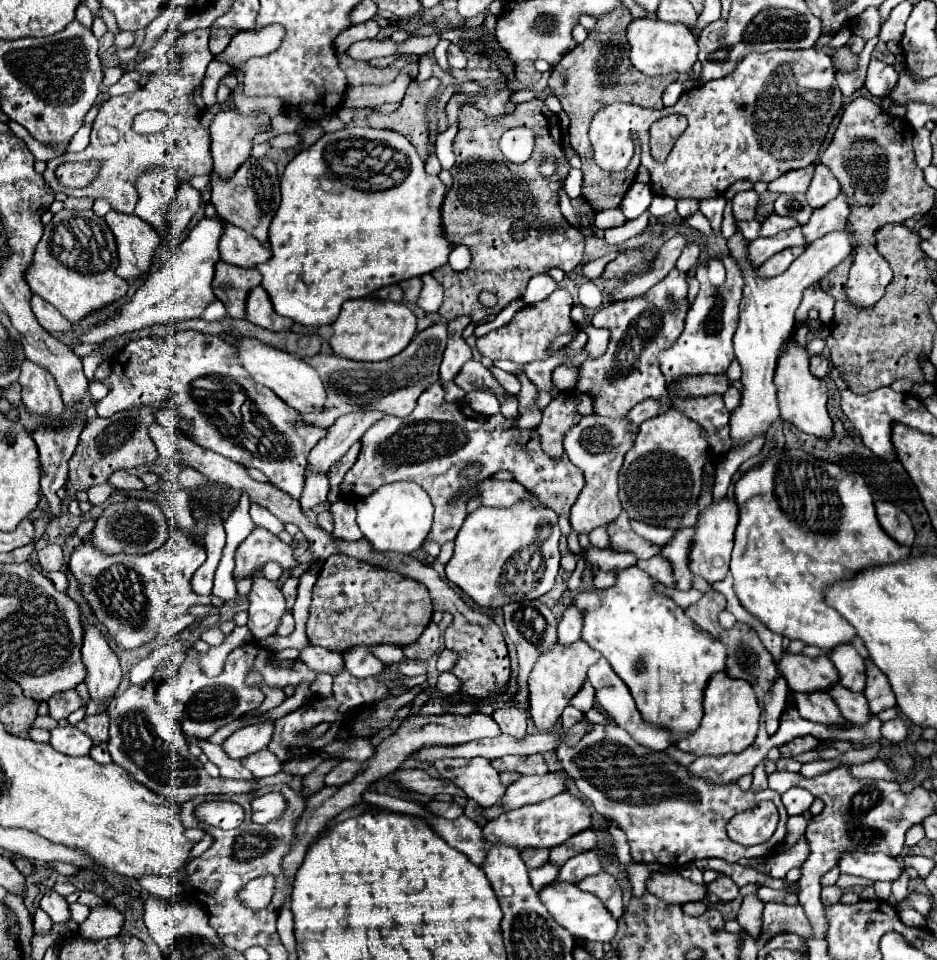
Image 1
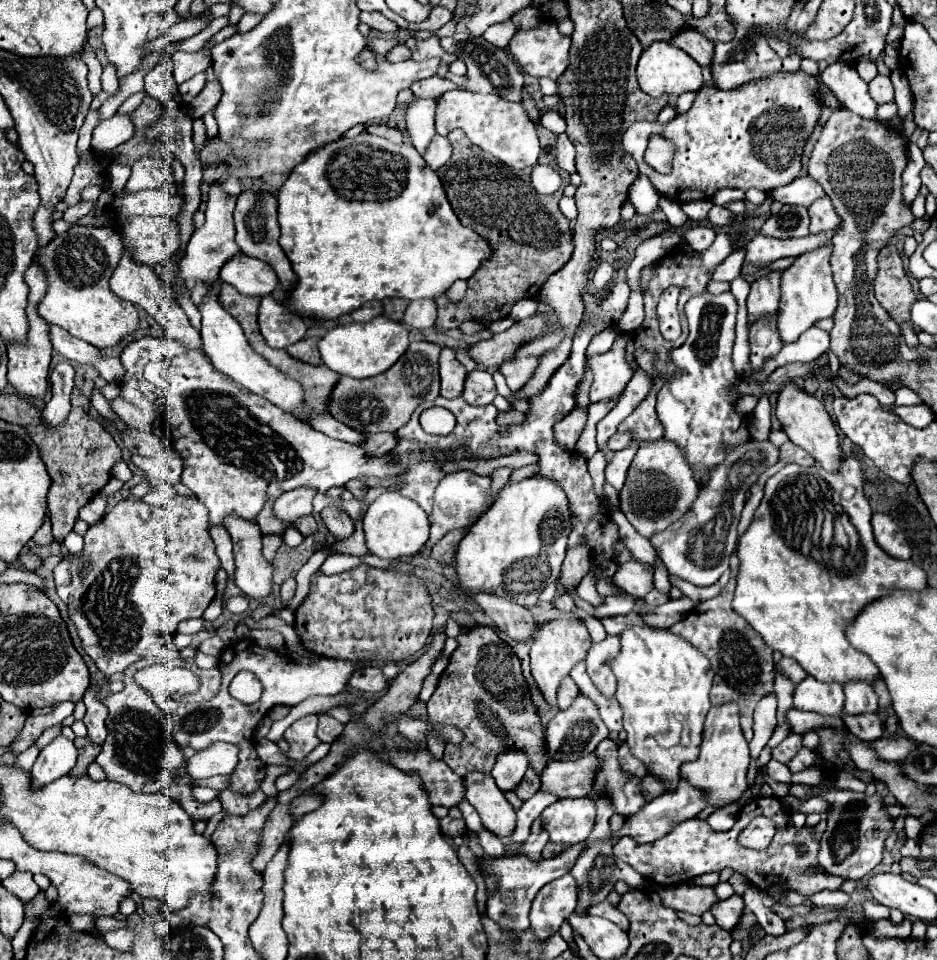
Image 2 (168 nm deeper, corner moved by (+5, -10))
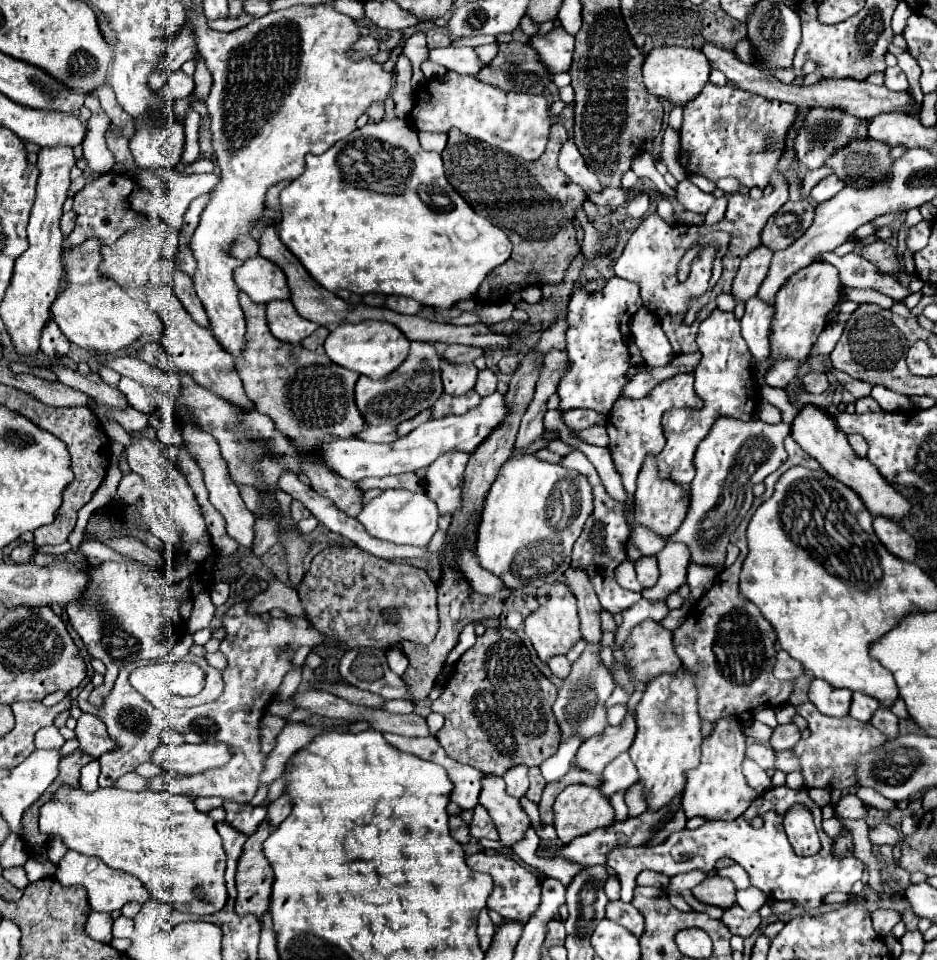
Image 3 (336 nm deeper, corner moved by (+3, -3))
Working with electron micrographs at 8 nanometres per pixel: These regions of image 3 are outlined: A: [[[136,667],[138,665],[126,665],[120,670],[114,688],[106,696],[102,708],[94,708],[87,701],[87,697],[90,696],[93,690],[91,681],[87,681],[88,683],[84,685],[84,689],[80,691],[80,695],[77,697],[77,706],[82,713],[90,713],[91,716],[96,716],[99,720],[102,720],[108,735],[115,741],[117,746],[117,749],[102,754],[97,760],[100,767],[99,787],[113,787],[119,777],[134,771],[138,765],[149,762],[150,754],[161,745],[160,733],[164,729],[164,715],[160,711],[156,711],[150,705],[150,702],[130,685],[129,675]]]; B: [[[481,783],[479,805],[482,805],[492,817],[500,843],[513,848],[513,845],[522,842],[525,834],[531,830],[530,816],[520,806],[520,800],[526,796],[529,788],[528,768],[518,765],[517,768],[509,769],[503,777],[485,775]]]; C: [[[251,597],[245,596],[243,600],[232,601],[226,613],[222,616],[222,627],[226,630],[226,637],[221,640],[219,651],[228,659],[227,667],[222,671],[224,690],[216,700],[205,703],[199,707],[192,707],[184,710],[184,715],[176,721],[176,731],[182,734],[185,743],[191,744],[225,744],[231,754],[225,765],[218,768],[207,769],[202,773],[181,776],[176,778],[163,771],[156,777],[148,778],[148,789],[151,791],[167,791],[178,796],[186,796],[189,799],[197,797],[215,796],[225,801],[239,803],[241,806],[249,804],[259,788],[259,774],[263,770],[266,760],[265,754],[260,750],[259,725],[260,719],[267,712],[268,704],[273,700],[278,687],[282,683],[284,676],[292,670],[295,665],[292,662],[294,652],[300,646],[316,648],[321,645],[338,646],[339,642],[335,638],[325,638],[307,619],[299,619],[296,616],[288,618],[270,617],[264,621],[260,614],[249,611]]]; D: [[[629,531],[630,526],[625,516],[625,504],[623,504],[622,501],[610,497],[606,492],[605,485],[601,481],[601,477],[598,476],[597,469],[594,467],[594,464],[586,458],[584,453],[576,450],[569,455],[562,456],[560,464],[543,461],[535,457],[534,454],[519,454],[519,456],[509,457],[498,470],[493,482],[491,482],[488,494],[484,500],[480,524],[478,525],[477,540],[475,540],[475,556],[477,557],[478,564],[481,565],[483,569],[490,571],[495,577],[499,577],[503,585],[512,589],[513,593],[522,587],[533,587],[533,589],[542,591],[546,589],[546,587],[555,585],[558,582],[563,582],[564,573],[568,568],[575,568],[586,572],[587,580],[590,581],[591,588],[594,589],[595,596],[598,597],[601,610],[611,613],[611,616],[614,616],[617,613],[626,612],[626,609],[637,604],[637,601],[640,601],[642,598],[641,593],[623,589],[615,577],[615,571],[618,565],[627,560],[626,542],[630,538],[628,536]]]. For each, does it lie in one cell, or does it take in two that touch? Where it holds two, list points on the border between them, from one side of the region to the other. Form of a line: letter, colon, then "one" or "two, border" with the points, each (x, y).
A: one
B: two, border (503, 777), (505, 790), (519, 800)
C: one
D: two, border (560, 464), (578, 470), (591, 485), (593, 496), (593, 509), (572, 545), (571, 567)

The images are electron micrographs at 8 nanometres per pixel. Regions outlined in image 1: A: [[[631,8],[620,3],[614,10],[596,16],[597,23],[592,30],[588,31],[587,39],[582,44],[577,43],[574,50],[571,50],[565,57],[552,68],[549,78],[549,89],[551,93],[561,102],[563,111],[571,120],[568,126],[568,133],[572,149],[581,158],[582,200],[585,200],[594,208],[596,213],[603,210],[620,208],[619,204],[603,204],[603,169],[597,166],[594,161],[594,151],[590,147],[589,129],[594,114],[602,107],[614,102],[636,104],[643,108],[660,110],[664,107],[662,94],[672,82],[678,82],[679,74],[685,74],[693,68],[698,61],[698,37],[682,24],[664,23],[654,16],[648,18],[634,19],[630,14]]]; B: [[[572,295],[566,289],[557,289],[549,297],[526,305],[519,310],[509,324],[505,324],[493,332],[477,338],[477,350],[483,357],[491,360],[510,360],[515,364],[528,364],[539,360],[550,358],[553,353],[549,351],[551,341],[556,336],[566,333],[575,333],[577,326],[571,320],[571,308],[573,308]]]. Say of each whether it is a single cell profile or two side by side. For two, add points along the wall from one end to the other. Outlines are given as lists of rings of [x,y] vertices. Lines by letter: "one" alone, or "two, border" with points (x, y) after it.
A: two, border (633, 18), (625, 35), (632, 65), (651, 76), (679, 73)
B: one

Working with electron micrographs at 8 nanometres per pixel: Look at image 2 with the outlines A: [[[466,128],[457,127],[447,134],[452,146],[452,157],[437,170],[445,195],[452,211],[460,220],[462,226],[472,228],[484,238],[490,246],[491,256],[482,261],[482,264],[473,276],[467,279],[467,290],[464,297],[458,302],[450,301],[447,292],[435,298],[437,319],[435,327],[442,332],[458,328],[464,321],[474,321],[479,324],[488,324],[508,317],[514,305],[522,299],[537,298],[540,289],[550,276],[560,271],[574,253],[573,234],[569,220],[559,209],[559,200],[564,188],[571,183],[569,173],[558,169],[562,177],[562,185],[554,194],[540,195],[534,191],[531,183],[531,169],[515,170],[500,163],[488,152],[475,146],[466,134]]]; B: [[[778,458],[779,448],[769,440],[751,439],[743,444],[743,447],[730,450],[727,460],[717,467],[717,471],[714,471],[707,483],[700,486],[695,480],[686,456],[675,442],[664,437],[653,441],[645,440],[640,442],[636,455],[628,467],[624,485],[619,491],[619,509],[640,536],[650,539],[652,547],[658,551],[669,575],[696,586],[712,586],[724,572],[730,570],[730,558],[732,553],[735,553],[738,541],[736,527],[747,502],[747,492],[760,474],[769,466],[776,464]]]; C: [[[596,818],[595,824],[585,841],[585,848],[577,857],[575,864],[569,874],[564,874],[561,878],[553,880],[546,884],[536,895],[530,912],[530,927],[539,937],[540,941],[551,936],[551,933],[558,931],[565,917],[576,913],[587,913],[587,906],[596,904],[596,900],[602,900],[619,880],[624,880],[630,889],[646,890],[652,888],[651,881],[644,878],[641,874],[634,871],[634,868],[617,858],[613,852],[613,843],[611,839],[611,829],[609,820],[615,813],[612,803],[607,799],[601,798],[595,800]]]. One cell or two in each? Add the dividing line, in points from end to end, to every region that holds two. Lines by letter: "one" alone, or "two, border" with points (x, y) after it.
A: one
B: two, border (700, 486), (696, 499), (683, 516), (648, 538)
C: two, border (570, 872), (575, 879), (577, 889), (575, 910)

